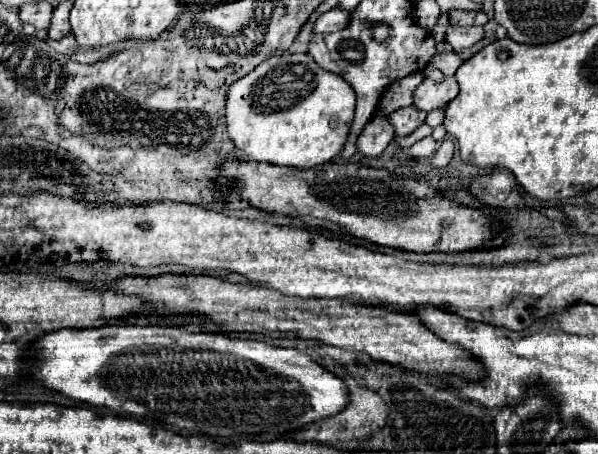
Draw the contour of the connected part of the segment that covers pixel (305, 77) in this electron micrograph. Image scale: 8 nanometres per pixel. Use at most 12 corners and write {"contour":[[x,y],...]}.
{"contour":[[307,53],[229,85],[243,159],[307,169],[339,155],[355,93]]}

